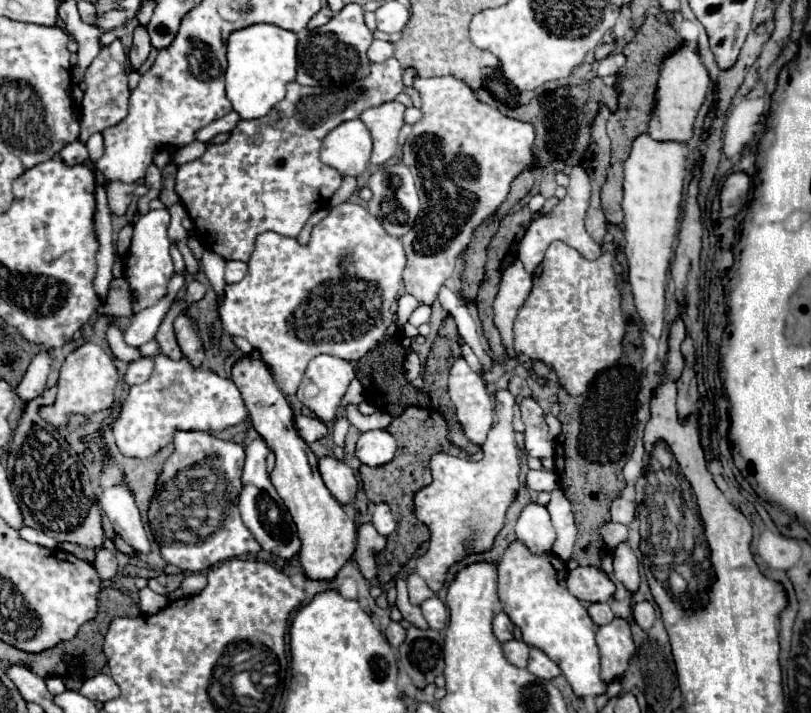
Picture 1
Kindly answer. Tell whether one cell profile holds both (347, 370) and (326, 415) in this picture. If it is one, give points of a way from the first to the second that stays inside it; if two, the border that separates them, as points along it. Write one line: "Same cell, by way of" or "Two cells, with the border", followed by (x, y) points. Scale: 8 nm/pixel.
Same cell, by way of (332, 390)

